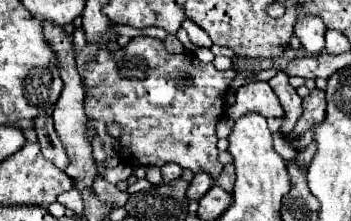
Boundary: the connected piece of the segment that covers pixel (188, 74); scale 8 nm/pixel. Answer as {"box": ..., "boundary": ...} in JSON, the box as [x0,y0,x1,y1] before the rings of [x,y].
{"box":[84,37,234,179],"boundary":[[[134,37],[126,47],[118,51],[100,49],[94,59],[84,63],[84,109],[88,119],[116,123],[122,127],[118,141],[122,147],[120,155],[126,165],[162,167],[166,163],[178,163],[182,169],[192,169],[194,173],[204,171],[216,179],[222,173],[222,163],[218,161],[216,147],[216,123],[224,115],[224,97],[234,77],[234,69],[218,71],[212,63],[202,63],[194,53],[168,53],[160,39]]]}

